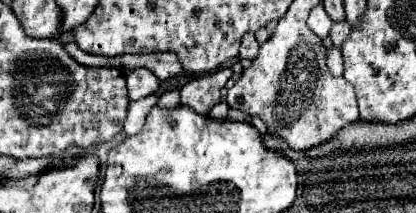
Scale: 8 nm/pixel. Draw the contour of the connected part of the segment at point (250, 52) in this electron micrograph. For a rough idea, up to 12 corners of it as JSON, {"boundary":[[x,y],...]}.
{"boundary":[[250,33],[244,35],[238,61],[258,55],[258,41]]}

